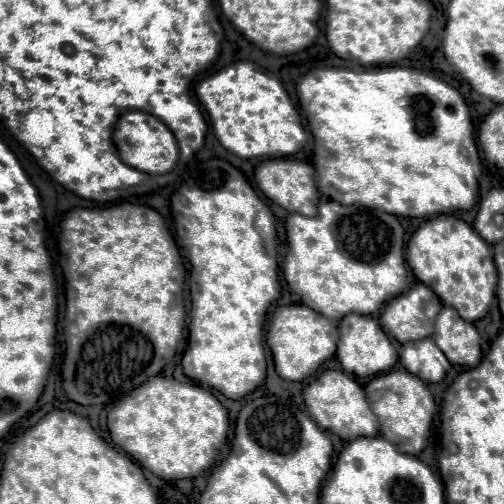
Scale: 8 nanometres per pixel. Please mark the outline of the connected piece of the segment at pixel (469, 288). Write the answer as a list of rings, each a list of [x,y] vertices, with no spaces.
[[[441,214],[419,226],[407,244],[407,264],[417,280],[433,288],[443,304],[457,308],[463,320],[475,322],[489,312],[497,286],[491,246],[461,218]]]

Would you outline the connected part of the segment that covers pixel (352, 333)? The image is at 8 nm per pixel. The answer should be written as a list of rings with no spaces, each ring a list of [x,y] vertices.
[[[347,314],[338,326],[339,340],[337,343],[337,359],[342,369],[353,376],[373,376],[379,372],[391,370],[399,356],[391,342],[391,338],[383,332],[377,318],[361,316],[361,314]]]

